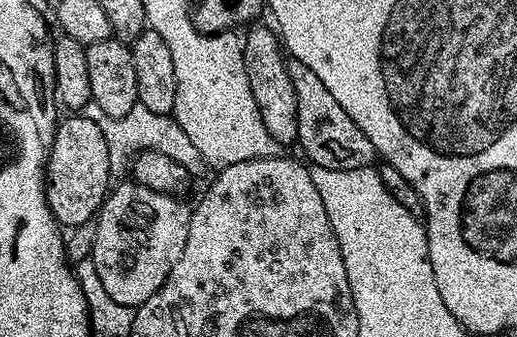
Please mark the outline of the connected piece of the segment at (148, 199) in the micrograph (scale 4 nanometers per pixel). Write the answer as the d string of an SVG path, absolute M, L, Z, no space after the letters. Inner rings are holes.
M127 182L113 189L107 195L102 207L96 213L96 242L89 259L93 260L96 272L104 281L104 286L116 302L137 309L144 303L168 278L172 266L176 266L180 254L184 254L184 242L188 242L188 222L190 221L191 205L181 204L183 201L166 192L148 190L144 186Z

